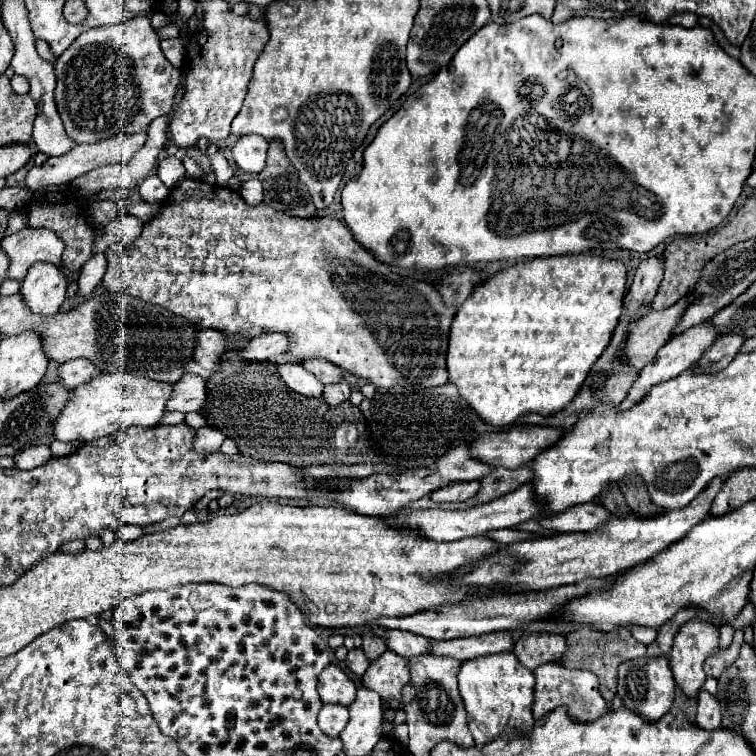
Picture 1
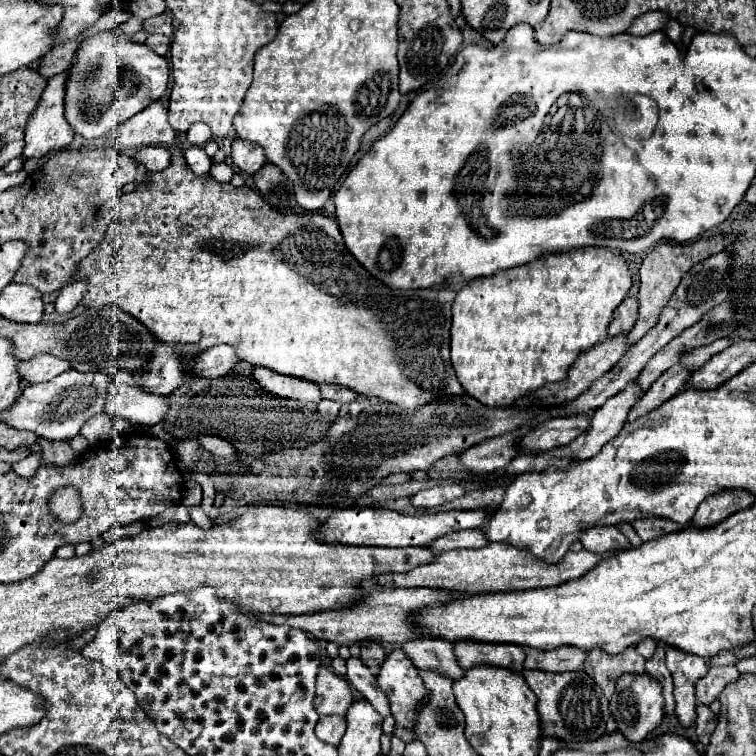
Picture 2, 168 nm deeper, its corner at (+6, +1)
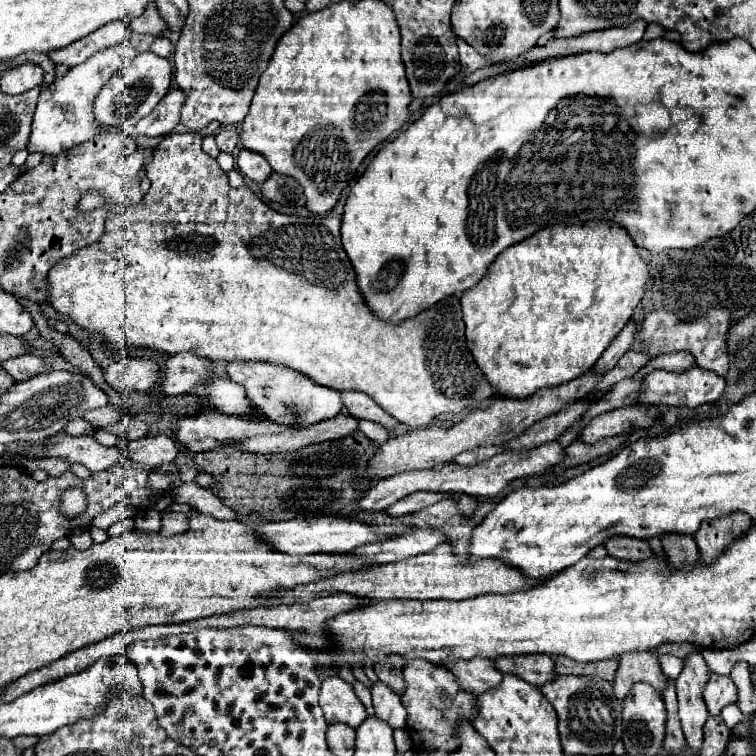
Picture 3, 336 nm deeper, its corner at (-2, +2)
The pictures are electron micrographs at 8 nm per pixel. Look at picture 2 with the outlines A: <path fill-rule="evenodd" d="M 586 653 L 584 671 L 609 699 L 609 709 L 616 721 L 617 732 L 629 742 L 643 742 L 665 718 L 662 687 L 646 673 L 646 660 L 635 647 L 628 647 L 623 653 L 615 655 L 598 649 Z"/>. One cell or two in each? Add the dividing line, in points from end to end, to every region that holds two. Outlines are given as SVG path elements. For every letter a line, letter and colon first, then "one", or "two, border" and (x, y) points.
A: two, border (645, 673), (624, 673), (616, 681), (615, 688), (609, 699)

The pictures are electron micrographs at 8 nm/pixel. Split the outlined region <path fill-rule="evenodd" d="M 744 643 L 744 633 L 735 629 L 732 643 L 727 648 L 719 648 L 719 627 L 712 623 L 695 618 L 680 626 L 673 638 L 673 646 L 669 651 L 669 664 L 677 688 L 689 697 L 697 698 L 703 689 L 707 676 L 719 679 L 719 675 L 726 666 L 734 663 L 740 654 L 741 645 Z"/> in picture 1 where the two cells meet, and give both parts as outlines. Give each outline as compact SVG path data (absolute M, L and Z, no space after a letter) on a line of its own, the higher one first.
M695 618L680 626L673 638L673 646L669 651L669 664L677 688L689 697L697 698L703 689L707 675L704 672L706 658L719 648L719 627L712 623Z
M735 629L732 643L727 648L718 648L715 653L706 658L704 672L707 676L719 679L719 675L726 666L734 663L740 654L741 645L744 643L744 633L740 629Z

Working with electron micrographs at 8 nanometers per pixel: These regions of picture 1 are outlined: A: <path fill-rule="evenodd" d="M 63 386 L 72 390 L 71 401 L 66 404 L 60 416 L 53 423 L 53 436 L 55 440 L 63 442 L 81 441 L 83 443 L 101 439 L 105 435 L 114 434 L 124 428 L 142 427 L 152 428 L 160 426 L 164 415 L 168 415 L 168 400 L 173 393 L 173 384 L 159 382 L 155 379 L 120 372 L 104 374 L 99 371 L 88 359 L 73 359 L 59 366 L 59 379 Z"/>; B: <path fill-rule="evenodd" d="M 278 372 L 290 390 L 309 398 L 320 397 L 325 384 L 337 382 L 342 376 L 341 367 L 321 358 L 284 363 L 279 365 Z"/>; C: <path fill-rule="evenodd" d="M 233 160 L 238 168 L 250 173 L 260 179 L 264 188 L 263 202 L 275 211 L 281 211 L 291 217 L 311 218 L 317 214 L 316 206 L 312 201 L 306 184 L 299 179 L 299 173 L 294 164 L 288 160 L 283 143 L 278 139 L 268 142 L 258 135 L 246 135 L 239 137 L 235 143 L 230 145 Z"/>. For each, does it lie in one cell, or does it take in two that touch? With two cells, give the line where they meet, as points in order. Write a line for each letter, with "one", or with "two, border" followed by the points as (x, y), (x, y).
A: two, border (101, 373), (81, 386), (77, 386), (72, 391)
B: two, border (300, 363), (312, 373), (324, 384)
C: two, border (269, 142), (263, 169), (255, 176)

